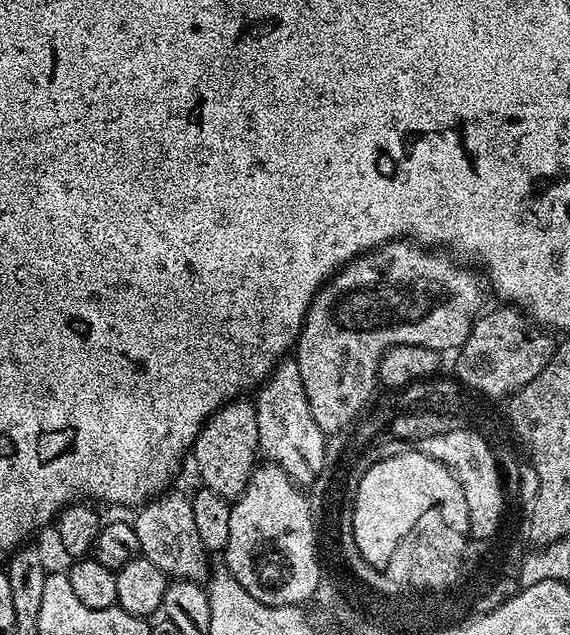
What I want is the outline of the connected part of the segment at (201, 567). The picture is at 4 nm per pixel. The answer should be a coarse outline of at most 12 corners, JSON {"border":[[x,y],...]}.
{"border":[[163,491],[133,513],[140,553],[170,580],[212,563],[192,499]]}

